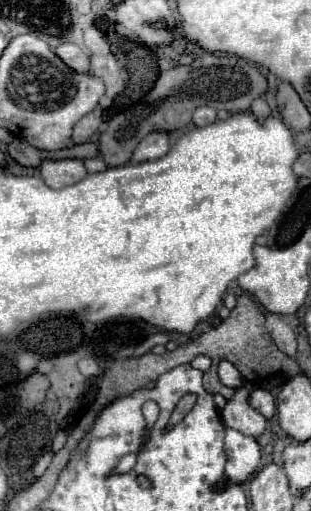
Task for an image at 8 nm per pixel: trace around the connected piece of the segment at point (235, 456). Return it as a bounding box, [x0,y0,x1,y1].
[225,429,261,483]

